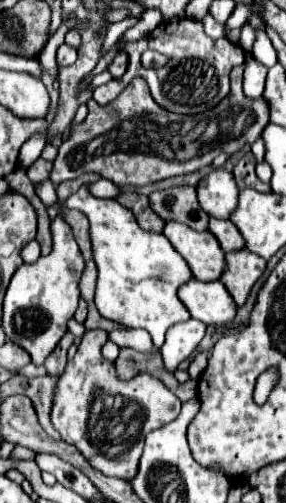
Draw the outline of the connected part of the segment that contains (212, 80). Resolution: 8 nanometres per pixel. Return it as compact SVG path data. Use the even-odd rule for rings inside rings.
M194 19L164 21L150 35L146 35L144 39L128 43L126 53L130 57L126 73L120 79L114 79L106 85L96 87L94 101L98 105L106 105L112 99L116 99L134 77L144 77L148 87L150 87L152 99L160 107L164 107L166 111L172 111L172 113L196 115L200 111L212 109L216 103L220 103L228 95L228 91L230 91L230 81L228 81L230 69L234 65L244 63L244 53L242 53L240 47L236 47L228 39L210 39L204 33L200 21L194 21ZM146 49L154 49L154 51L170 57L166 67L162 67L162 69L144 69L142 63L140 63L140 55Z

